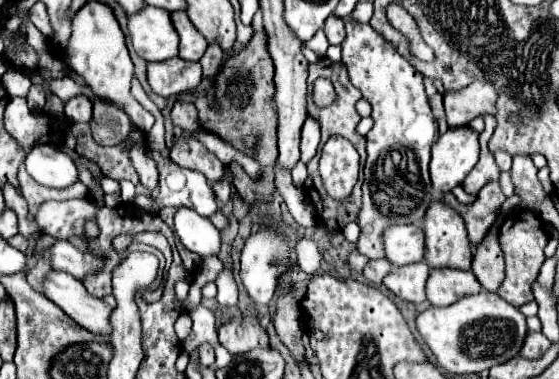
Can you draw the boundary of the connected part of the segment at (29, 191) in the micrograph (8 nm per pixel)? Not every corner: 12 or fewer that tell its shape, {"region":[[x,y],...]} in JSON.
{"region":[[25,167],[19,169],[21,195],[35,213],[39,203],[73,199],[73,191],[35,183]]}

